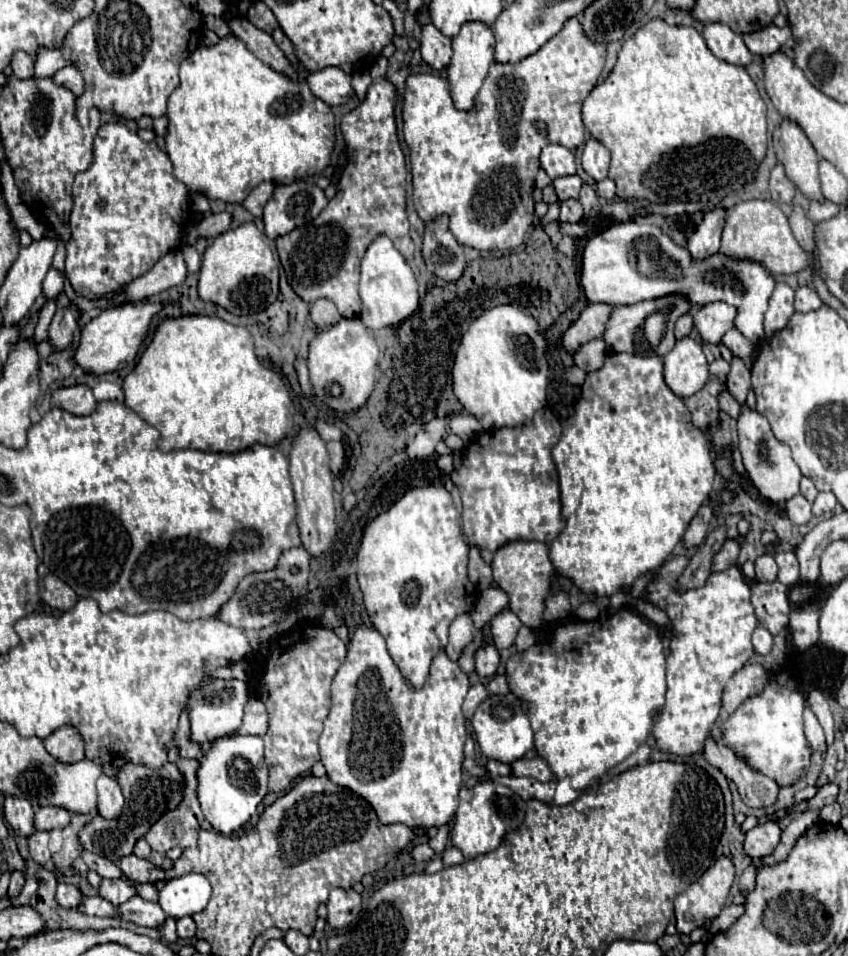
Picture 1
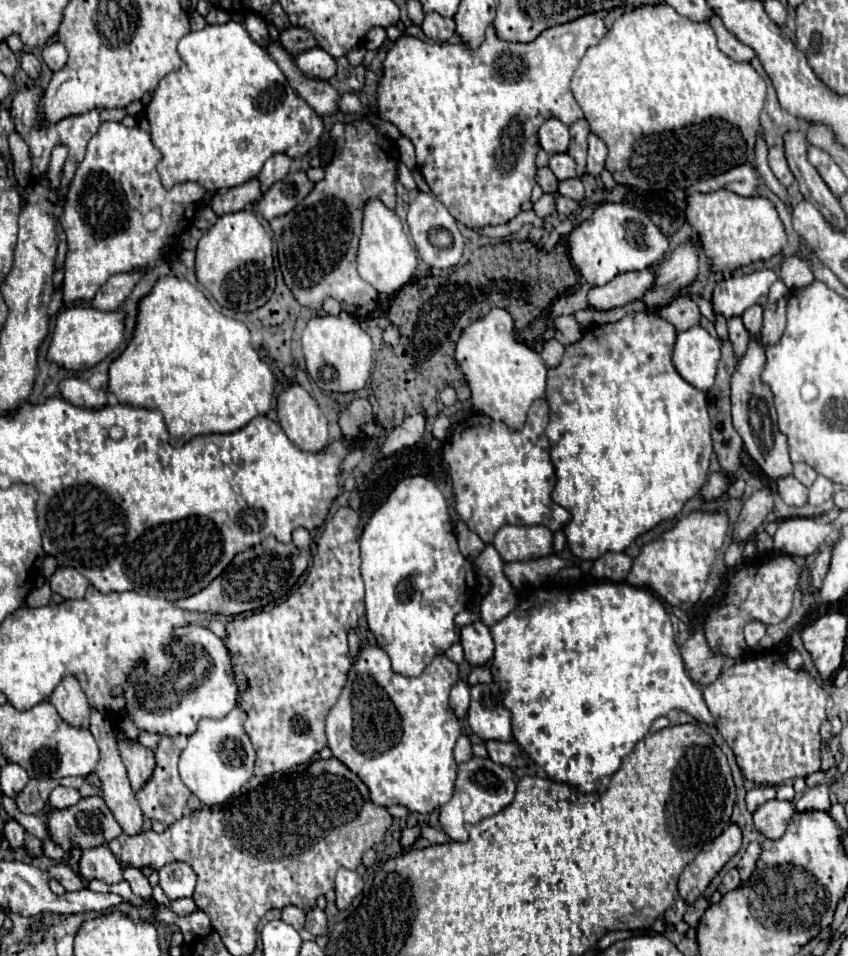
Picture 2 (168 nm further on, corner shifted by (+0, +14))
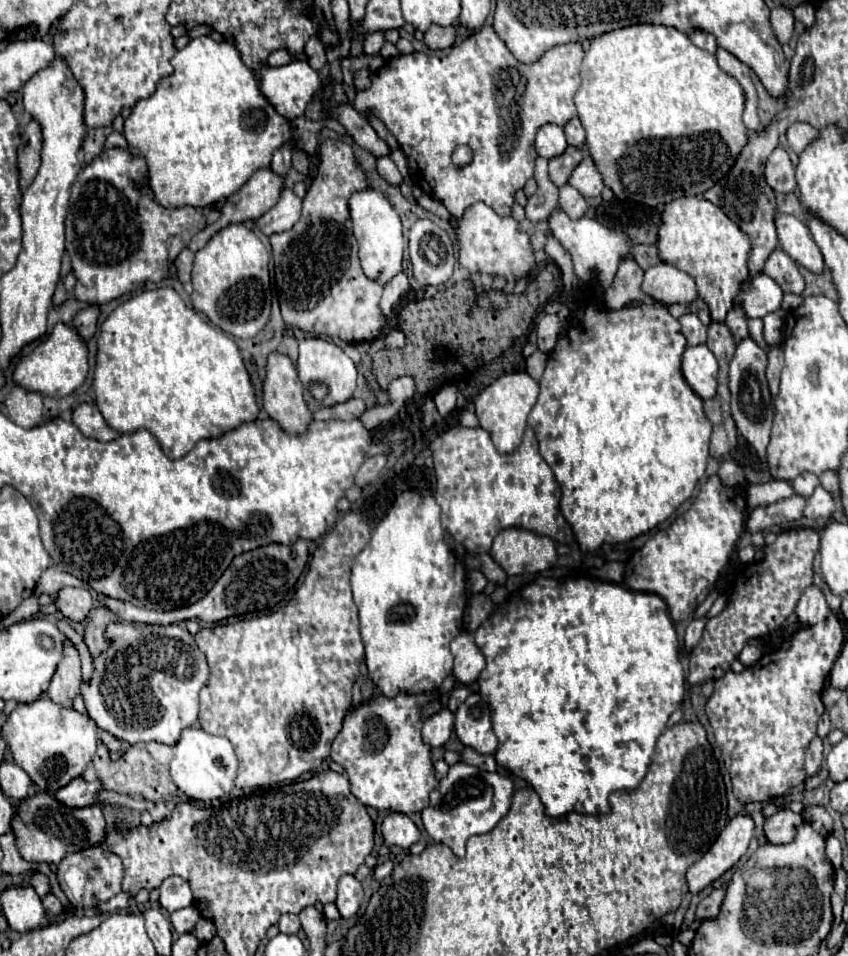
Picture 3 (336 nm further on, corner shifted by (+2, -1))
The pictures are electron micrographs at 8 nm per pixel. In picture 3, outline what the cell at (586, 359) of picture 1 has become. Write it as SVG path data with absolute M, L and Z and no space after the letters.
M545 315L539 323L537 323L537 345L539 351L543 353L551 353L557 345L561 333L561 321L557 315Z

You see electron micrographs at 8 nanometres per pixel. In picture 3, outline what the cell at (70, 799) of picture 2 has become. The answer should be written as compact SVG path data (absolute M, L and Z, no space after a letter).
M83 777L73 779L67 787L59 789L55 793L55 799L67 807L87 807L87 805L95 805L95 795L99 791L99 781L91 781L87 783Z

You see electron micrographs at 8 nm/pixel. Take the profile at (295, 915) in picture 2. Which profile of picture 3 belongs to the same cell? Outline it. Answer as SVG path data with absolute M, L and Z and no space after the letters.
M285 913L285 915L279 919L279 929L281 929L281 933L285 933L285 935L297 935L299 929L301 929L299 917L297 917L297 915L291 915L291 913Z

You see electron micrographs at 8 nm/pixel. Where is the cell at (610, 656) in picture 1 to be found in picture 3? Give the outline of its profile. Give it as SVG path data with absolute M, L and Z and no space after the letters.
M537 577L521 593L511 597L509 603L499 605L487 621L483 621L483 625L475 631L475 643L479 643L487 659L487 667L479 675L479 695L483 695L491 707L491 723L499 739L495 759L501 767L531 783L531 787L543 799L547 815L559 817L565 813L609 813L609 795L619 789L635 789L641 783L649 769L657 737L665 731L665 723L671 713L677 711L685 699L685 670L679 663L679 642L673 621L667 613L667 605L657 595L629 591L615 583L589 577L565 579L559 583L555 579Z

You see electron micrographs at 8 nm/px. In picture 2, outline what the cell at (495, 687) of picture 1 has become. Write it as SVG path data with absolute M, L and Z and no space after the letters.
M479 666L479 668L473 668L473 670L471 670L471 674L469 674L469 678L467 678L467 684L473 686L473 684L481 684L481 682L485 682L485 684L491 682L491 672L489 672L489 668Z

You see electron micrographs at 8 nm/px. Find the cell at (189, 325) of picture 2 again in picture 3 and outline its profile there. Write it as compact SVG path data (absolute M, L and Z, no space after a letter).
M171 287L155 289L155 291L143 291L143 293L127 299L125 303L121 303L105 319L105 323L101 325L101 337L99 337L99 353L97 353L97 367L95 367L95 377L93 377L93 389L95 389L95 397L97 397L95 399L97 401L97 407L101 411L101 415L107 419L109 427L113 427L119 433L135 433L139 429L151 431L157 437L163 453L169 459L181 459L201 439L219 439L225 433L237 429L239 425L251 423L251 421L255 421L259 417L259 405L257 405L257 399L255 399L255 389L251 385L251 377L249 377L249 373L245 369L245 363L243 363L243 357L241 357L241 351L239 351L237 343L225 331L221 331L219 327L207 323L197 311L189 309L185 305L185 301L179 297L179 293L175 289L171 289Z

